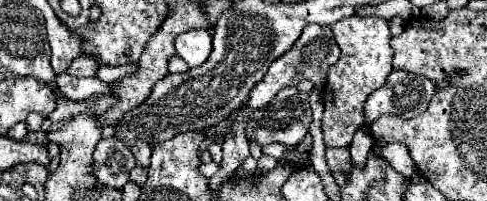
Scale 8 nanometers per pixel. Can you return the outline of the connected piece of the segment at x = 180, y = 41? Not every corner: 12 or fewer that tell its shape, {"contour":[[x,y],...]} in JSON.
{"contour":[[183,33],[175,49],[189,67],[199,67],[211,53],[211,33]]}

